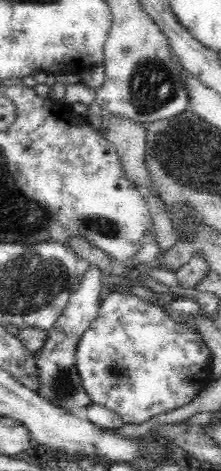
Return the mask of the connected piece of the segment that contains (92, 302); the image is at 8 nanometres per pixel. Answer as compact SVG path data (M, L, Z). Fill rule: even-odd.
M89 265L86 268L78 282L78 290L69 299L59 320L47 331L44 346L34 354L42 382L40 397L65 411L72 410L74 406L84 408L91 404L90 398L80 382L79 373L76 372L75 350L80 337L84 335L85 331L88 331L92 322L98 317L100 303L105 299L106 291L110 288L103 286L105 276L96 265Z

